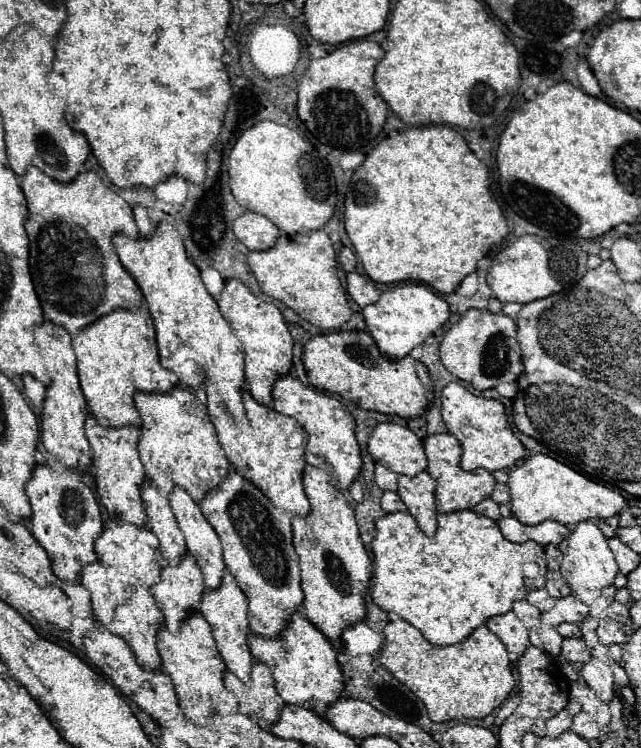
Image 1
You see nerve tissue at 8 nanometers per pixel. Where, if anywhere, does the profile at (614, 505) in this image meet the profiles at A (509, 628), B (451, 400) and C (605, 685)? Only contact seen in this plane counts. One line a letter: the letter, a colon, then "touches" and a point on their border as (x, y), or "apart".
A: apart
B: touches (518, 462)
C: apart

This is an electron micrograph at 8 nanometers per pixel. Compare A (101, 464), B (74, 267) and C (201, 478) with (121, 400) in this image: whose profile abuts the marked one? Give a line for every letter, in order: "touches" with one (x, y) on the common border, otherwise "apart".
A: touches (112, 426)
B: touches (125, 307)
C: touches (147, 390)

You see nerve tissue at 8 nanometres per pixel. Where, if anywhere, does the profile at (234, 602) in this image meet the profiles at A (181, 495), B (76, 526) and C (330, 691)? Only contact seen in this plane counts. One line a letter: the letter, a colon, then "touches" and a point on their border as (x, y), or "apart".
A: touches (220, 581)
B: apart
C: touches (249, 647)

